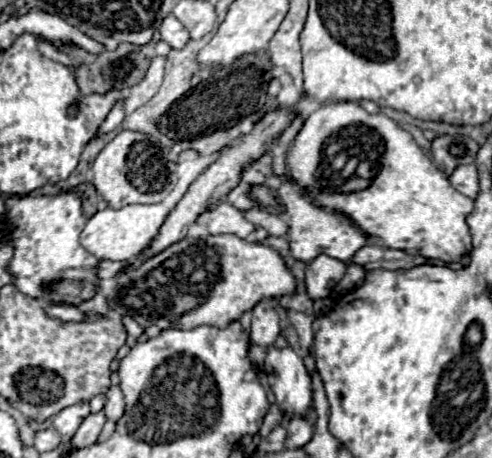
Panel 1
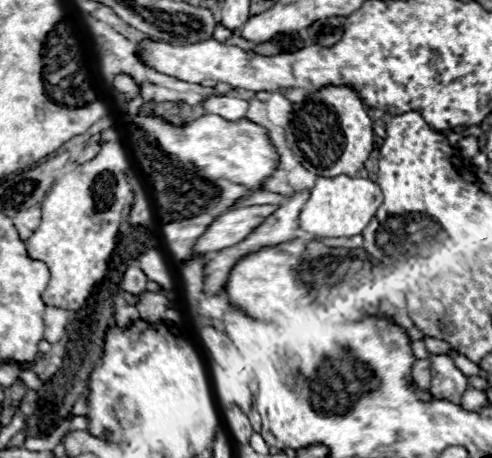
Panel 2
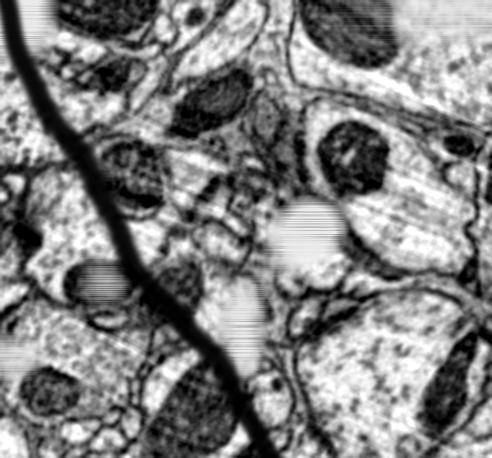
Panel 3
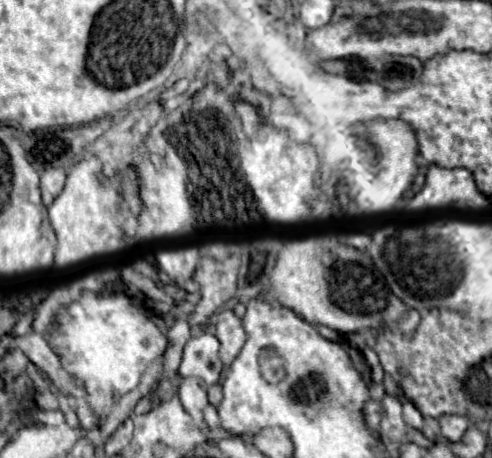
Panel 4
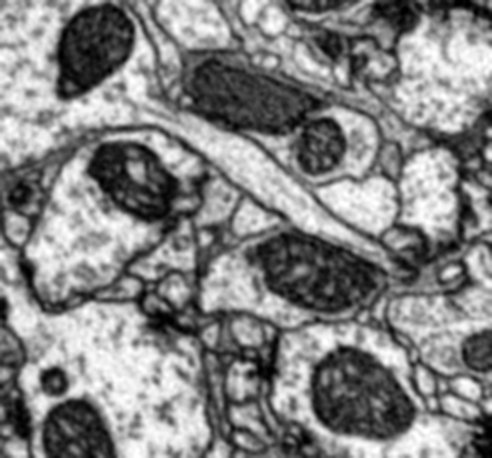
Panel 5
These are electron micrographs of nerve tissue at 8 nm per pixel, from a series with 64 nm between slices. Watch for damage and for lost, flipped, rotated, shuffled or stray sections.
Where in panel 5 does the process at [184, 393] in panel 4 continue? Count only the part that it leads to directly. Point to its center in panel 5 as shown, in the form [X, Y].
[243, 440]

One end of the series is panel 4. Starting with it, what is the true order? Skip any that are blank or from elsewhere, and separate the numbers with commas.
4, 2, 3, 1, 5

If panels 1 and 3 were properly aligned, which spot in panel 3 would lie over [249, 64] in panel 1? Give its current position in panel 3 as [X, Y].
[237, 67]

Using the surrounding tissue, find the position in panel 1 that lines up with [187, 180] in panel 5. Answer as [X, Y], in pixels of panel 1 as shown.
[287, 175]

